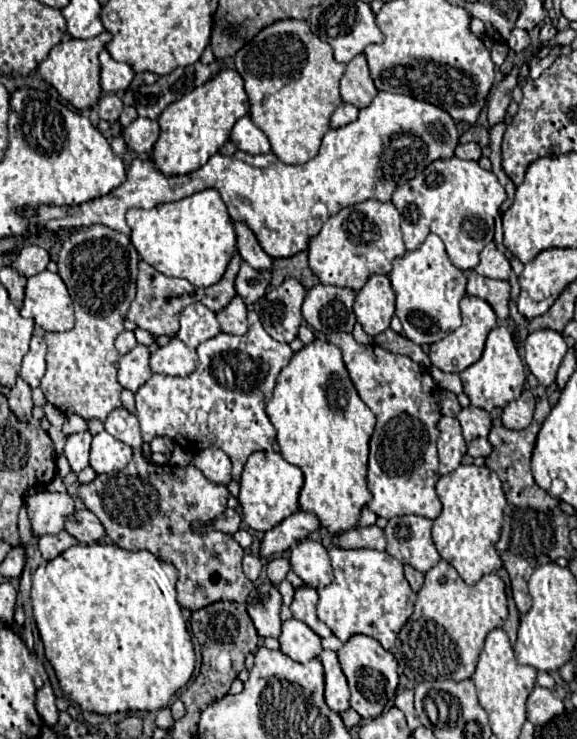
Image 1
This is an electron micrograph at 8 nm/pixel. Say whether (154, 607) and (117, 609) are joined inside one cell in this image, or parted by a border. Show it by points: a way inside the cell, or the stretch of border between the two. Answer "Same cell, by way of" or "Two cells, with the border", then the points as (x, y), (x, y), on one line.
Same cell, by way of (154, 612)

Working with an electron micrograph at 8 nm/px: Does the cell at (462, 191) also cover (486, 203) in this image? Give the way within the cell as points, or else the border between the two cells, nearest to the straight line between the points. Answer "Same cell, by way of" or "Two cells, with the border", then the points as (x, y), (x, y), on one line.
Same cell, by way of (473, 195), (489, 200)

